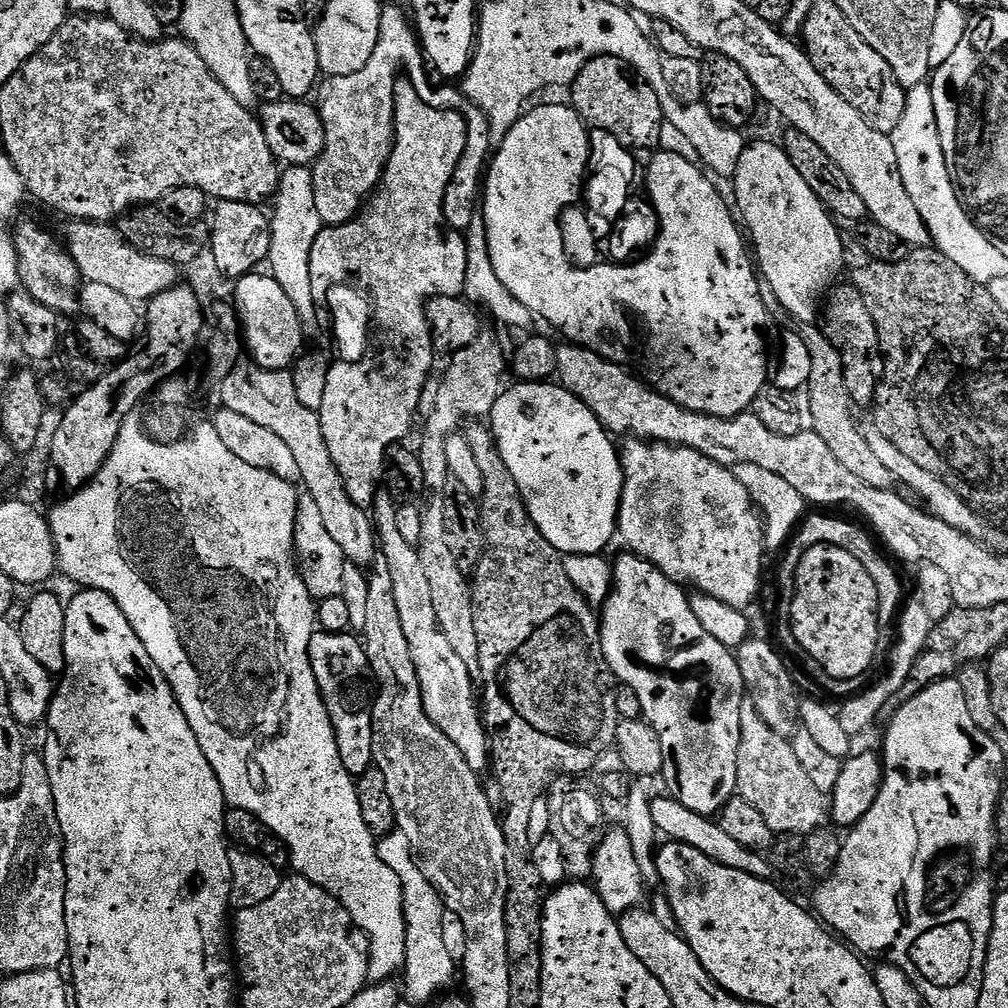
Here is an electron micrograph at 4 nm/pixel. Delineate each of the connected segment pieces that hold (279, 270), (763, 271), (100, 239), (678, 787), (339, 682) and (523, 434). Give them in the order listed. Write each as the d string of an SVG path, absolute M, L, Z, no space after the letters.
M291 166L281 173L280 185L274 198L276 204L270 219L272 221L271 248L268 266L273 278L284 288L284 292L298 314L305 339L312 341L322 332L322 322L314 292L316 286L311 280L310 256L313 244L324 227L316 209L314 173L309 167Z
M760 140L757 144L749 143L737 165L734 183L737 204L735 207L738 212L740 207L739 215L750 237L759 275L774 286L781 309L793 312L796 316L810 315L812 300L818 299L820 295L821 299L832 288L837 279L835 276L839 274L840 268L842 272L846 264L846 240L845 237L840 237L840 232L836 229L837 221L810 187L808 179L797 170L794 162L790 162L788 153L779 143L771 144L768 140Z
M72 220L69 225L66 247L87 283L110 286L110 290L118 290L118 294L126 294L126 298L137 302L150 301L158 294L177 287L179 280L176 279L179 278L181 269L130 247L119 227L108 222L86 220Z
M640 566L628 576L628 592L613 591L602 605L600 637L606 662L623 687L634 690L642 702L643 719L658 734L664 751L662 779L667 795L686 810L712 818L736 792L740 722L746 691L733 649L722 646L702 626L687 592L657 568Z
M317 631L309 643L310 673L320 687L319 695L328 710L337 736L344 769L354 778L365 776L374 767L375 732L372 729L374 673L367 647L345 632Z
M516 382L513 385L513 388L511 385L498 398L498 402L494 406L490 417L490 427L492 435L496 438L496 449L502 454L502 458L514 478L516 488L520 491L521 498L524 499L524 504L528 508L528 513L534 522L534 526L538 526L542 538L546 538L546 542L550 542L550 546L561 554L567 554L568 556L594 556L603 553L605 551L603 548L611 542L612 536L614 540L618 532L620 495L624 489L624 470L620 467L621 453L618 451L618 448L612 445L613 437L610 435L608 429L600 423L596 415L573 392L567 392L559 383Z

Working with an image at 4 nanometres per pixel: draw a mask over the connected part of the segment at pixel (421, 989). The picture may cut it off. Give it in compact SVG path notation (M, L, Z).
M407 884L404 887L404 917L408 923L407 954L404 956L406 973L408 972L407 1003L408 1000L412 1004L428 1004L432 999L435 1001L441 993L448 990L443 988L450 987L455 976L457 979L458 960L450 956L445 939L442 938L445 911L446 904L440 893L432 896L432 892L424 888L424 884Z

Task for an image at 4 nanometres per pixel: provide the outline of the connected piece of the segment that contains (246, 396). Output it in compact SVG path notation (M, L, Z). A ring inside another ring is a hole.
M244 362L219 384L218 392L224 408L234 410L234 414L242 414L242 418L250 418L250 422L255 422L257 426L266 426L266 430L278 434L278 438L290 446L292 460L300 467L301 478L308 483L306 494L317 503L325 519L326 530L330 538L338 542L345 561L365 570L371 569L371 564L378 560L374 521L365 509L357 506L353 496L346 494L346 486L330 458L330 450L326 450L320 417L299 400L293 373L275 372L262 369L253 362Z

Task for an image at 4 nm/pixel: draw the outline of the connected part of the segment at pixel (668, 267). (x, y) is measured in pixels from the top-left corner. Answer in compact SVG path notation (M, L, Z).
M660 152L656 157L651 157L650 162L652 172L646 177L646 182L656 195L656 204L660 204L660 212L664 212L664 244L660 244L660 252L656 252L656 256L652 256L652 260L648 260L644 268L608 268L603 262L596 262L584 272L575 272L566 262L563 231L548 232L547 226L540 224L537 228L524 228L521 232L499 232L494 226L488 228L488 249L494 274L498 274L502 286L506 286L506 290L510 290L510 294L518 298L522 306L526 306L535 316L539 316L545 325L553 324L564 335L565 341L588 348L591 352L597 352L599 356L605 356L615 364L631 366L651 387L666 398L670 398L678 406L689 408L691 412L704 412L708 416L727 418L741 416L743 412L751 409L758 394L770 380L768 348L764 345L764 327L768 324L770 309L763 305L763 300L759 296L758 272L754 267L749 245L742 235L741 225L730 204L728 209L727 202L720 197L719 190L712 185L713 177L704 176L705 169L699 163L691 164L686 157L679 156L676 152Z

